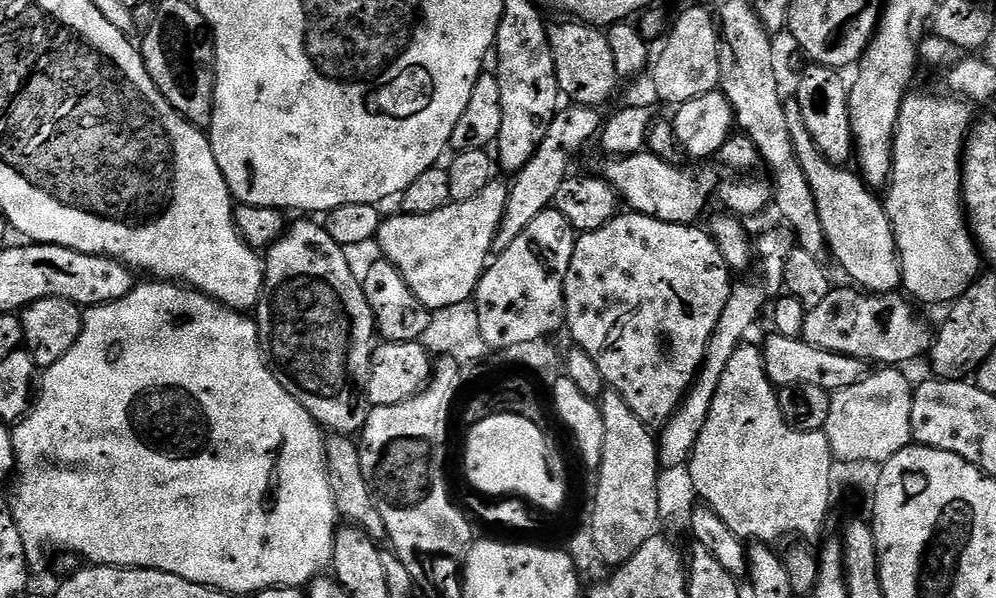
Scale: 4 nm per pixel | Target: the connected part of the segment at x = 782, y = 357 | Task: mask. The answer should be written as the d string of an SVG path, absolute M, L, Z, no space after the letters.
M772 334L762 344L766 374L777 389L790 386L822 386L829 394L855 386L870 375L870 364L867 360L850 358L846 354L834 354L830 350L818 350L818 346L810 346L802 338L784 337Z

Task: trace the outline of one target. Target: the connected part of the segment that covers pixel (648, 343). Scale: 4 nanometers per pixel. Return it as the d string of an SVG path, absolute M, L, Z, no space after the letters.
M631 210L625 211L625 213L625 216L624 213L618 214L613 220L606 222L606 226L602 226L598 230L582 232L577 235L574 254L570 258L570 270L566 270L564 319L567 331L572 331L572 336L576 339L574 340L575 347L592 356L594 365L598 366L598 370L601 371L605 385L611 391L617 392L622 398L622 402L626 402L626 406L630 406L630 410L634 410L634 414L638 414L638 418L642 418L644 424L663 426L680 409L680 404L688 395L688 389L696 381L696 373L704 365L704 355L710 346L710 338L718 326L718 318L722 318L722 310L732 293L734 276L728 264L723 260L715 241L703 227L700 229L700 226L690 224L662 222Z

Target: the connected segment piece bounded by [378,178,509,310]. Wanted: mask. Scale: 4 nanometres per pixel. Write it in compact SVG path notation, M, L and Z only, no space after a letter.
M497 178L478 194L478 198L470 198L466 202L447 204L442 210L434 210L429 216L410 216L399 214L383 221L380 225L378 245L382 251L383 259L395 266L398 274L406 278L406 286L414 290L414 298L422 302L429 310L441 308L458 308L467 305L476 295L476 287L480 277L484 275L485 268L490 263L494 252L496 232L504 217L508 205L509 185L503 184L503 179Z

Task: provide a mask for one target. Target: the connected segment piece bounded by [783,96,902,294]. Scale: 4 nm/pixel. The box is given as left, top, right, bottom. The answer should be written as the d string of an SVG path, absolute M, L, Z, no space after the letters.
M795 96L783 99L783 109L796 161L802 166L815 201L818 202L818 214L826 234L829 253L861 289L872 294L890 294L897 291L902 284L899 252L883 201L875 197L875 191L869 188L863 177L855 171L848 171L848 168L830 163L818 150L810 130L807 129L802 106Z

